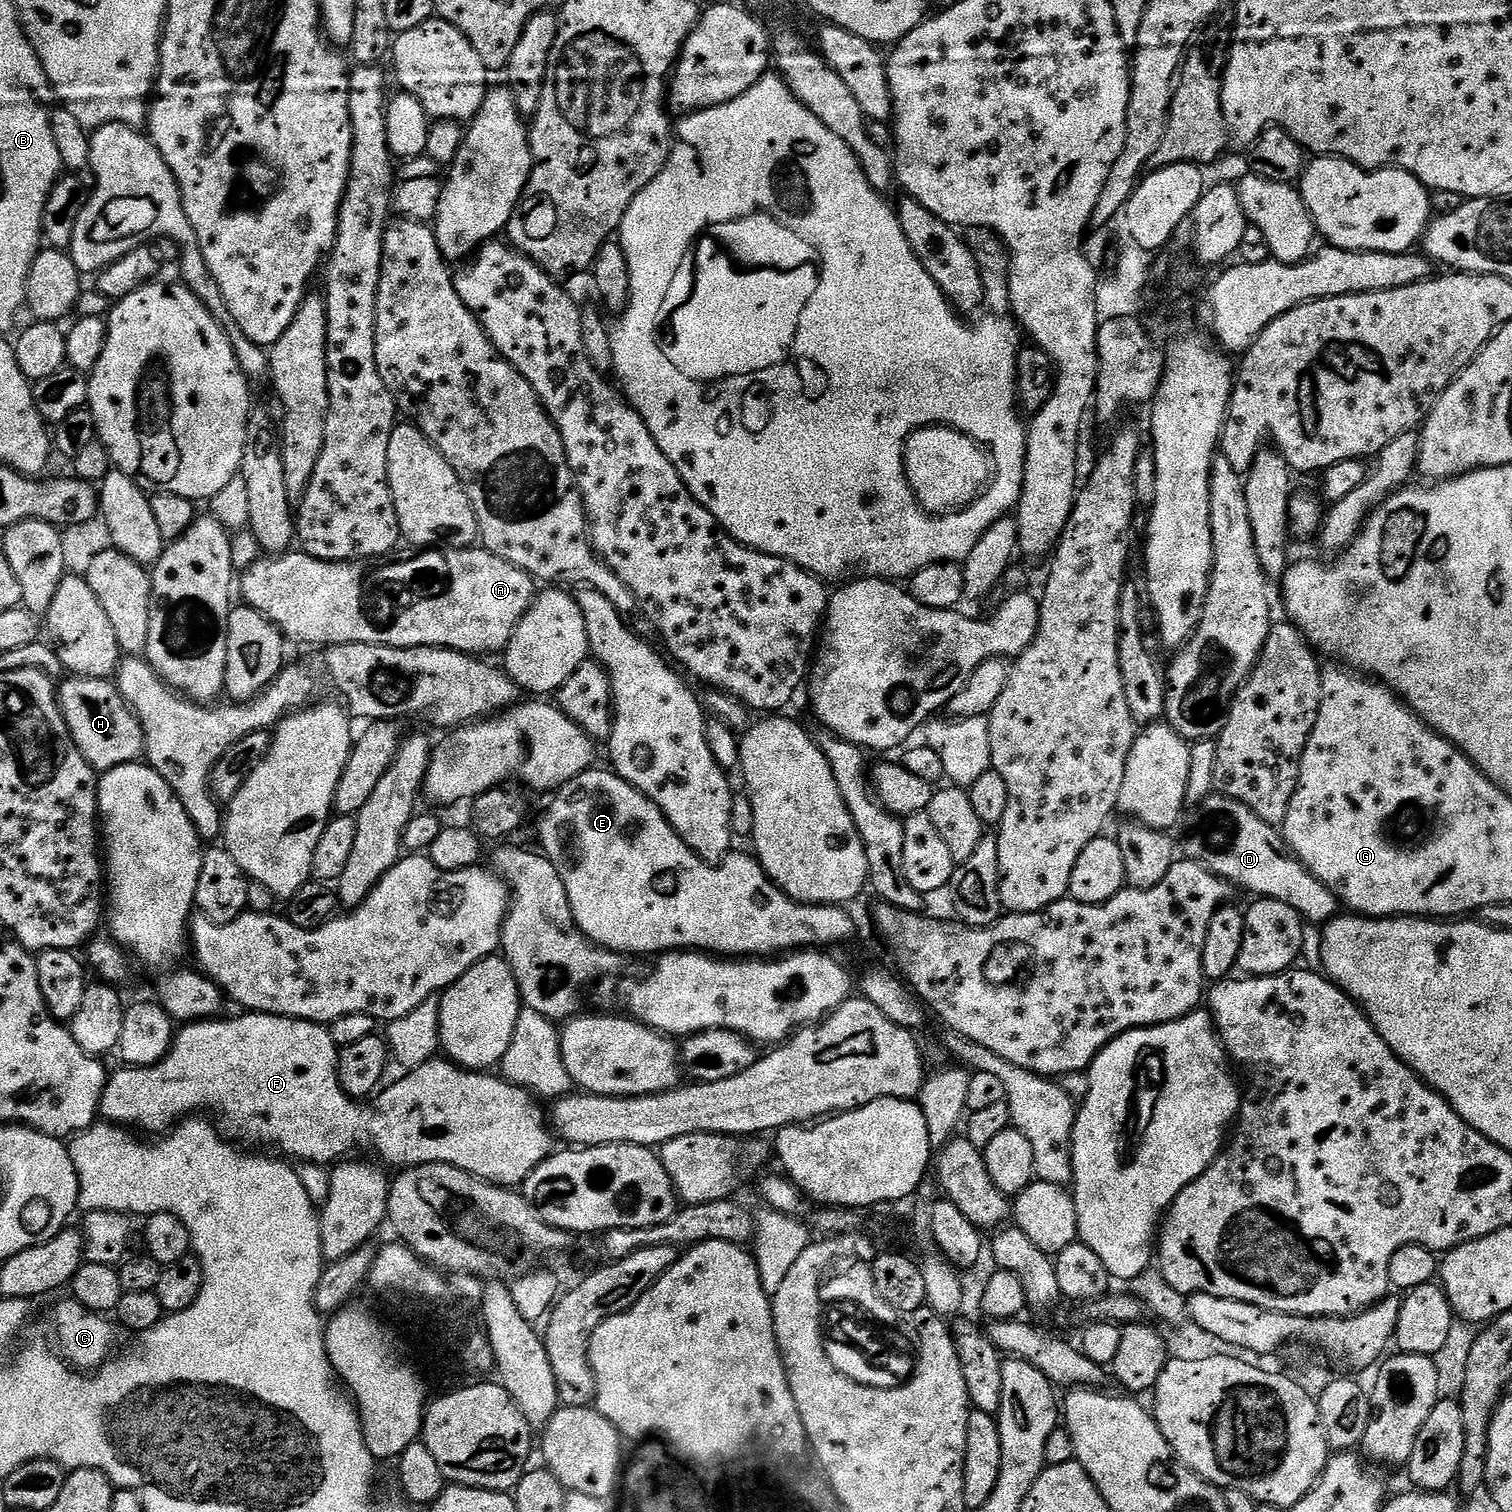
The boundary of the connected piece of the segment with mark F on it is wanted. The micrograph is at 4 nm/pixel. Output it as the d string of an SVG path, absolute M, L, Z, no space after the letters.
M249 1011L247 1014L240 1015L244 1016L236 1016L233 1020L209 1018L185 1023L183 1027L181 1027L184 1029L182 1029L181 1032L179 1029L179 1031L175 1033L172 1047L169 1048L163 1060L159 1060L157 1064L151 1064L149 1068L124 1066L121 1067L121 1072L113 1071L108 1077L107 1086L104 1088L104 1096L100 1099L100 1116L103 1117L107 1123L117 1125L125 1130L137 1130L136 1128L141 1128L144 1132L160 1132L156 1134L164 1134L167 1133L177 1121L187 1117L189 1114L213 1112L213 1114L208 1114L214 1117L215 1123L219 1125L223 1135L227 1137L229 1141L239 1142L241 1145L244 1145L256 1144L261 1140L262 1143L269 1144L270 1147L277 1148L280 1152L285 1152L285 1154L280 1153L285 1157L293 1156L293 1158L288 1158L296 1162L332 1166L337 1162L343 1161L345 1158L351 1157L353 1153L355 1153L352 1151L355 1150L357 1144L358 1147L365 1148L368 1152L377 1152L377 1154L381 1156L379 1159L383 1161L385 1165L393 1164L396 1170L416 1168L420 1164L452 1164L454 1167L461 1168L462 1171L470 1173L471 1176L478 1177L479 1180L487 1180L489 1184L495 1184L497 1186L523 1185L526 1177L530 1175L543 1160L553 1155L554 1147L552 1148L552 1140L554 1141L554 1136L550 1131L549 1125L546 1123L545 1109L543 1112L543 1110L536 1105L536 1103L538 1103L537 1097L524 1088L508 1083L507 1080L501 1078L499 1075L485 1074L480 1070L461 1068L459 1064L454 1064L447 1058L435 1058L426 1061L424 1065L418 1066L407 1074L401 1075L402 1078L397 1084L390 1085L391 1083L389 1083L371 1102L357 1102L353 1100L352 1097L347 1096L342 1090L340 1079L338 1078L338 1066L336 1065L338 1049L330 1038L330 1034L325 1025L315 1024L312 1020L295 1020L289 1016L271 1016L269 1012Z

